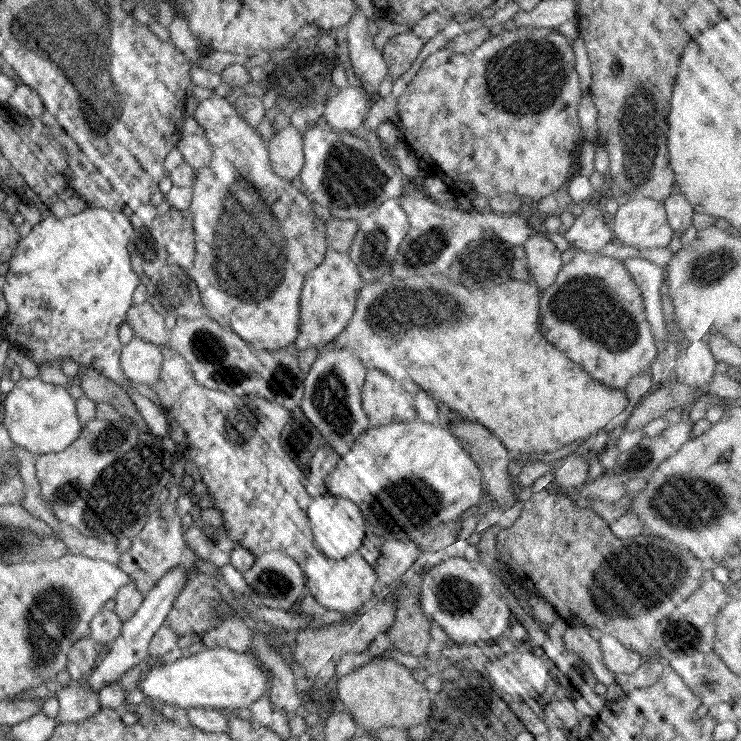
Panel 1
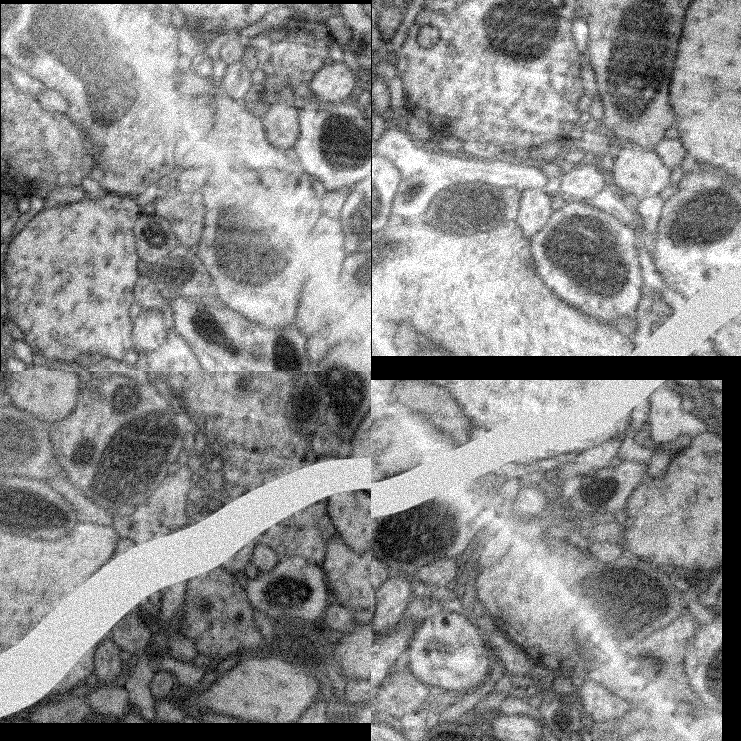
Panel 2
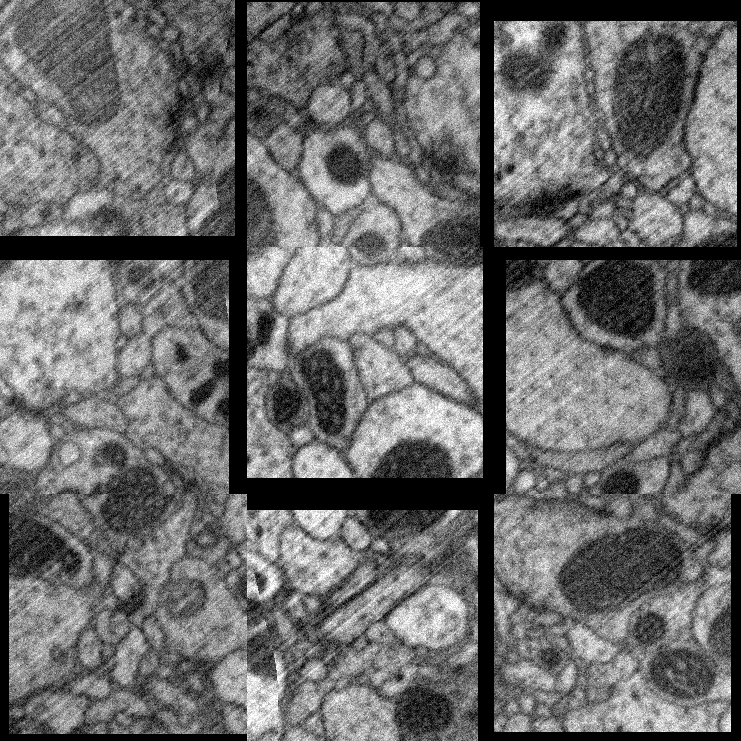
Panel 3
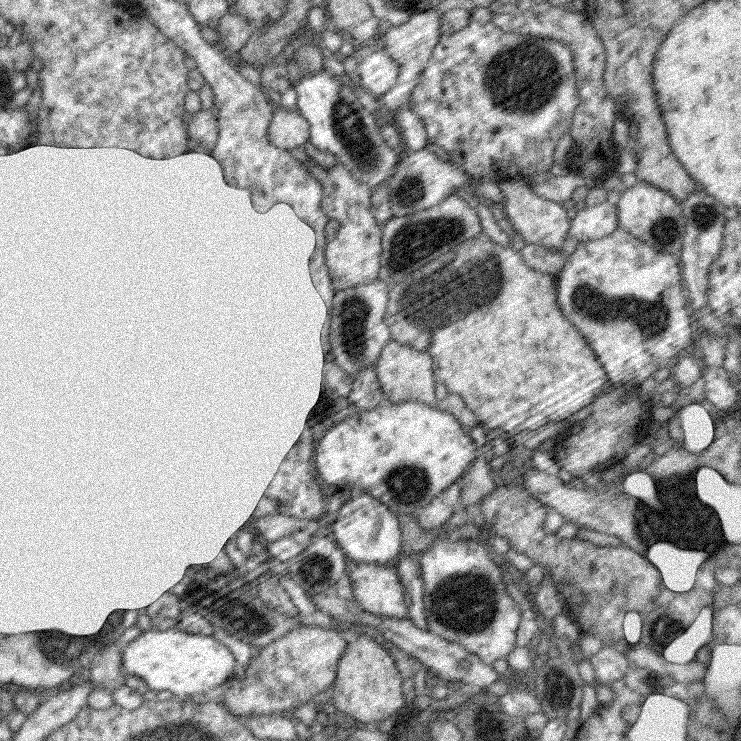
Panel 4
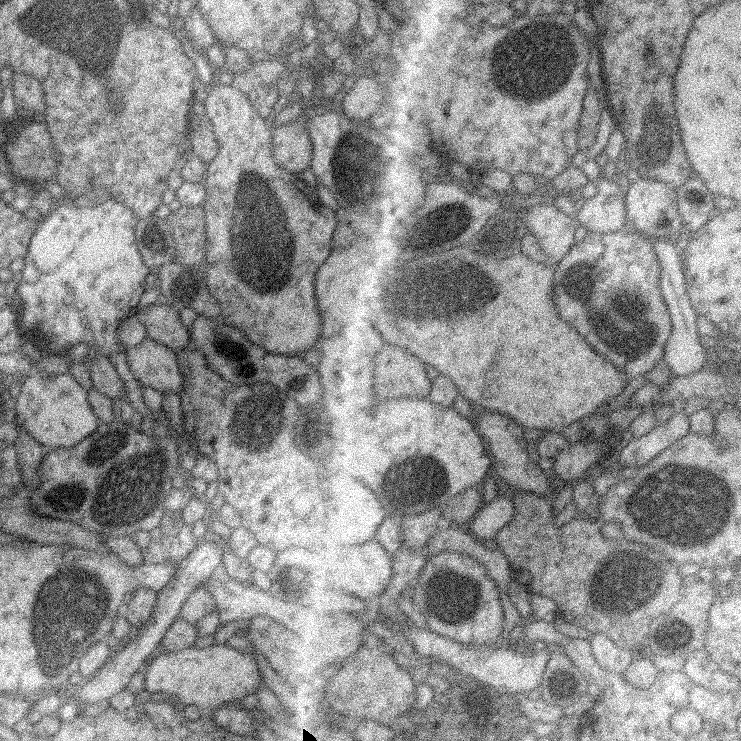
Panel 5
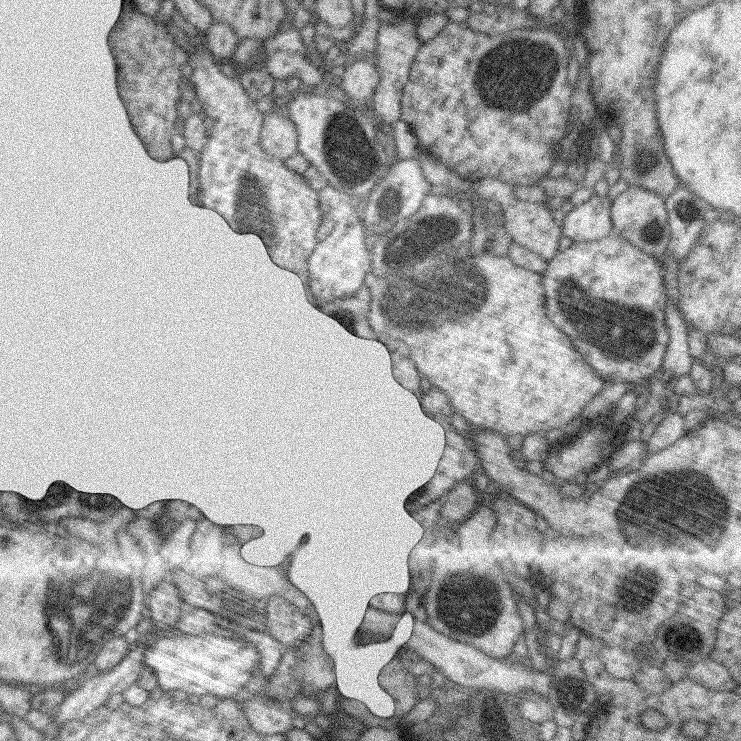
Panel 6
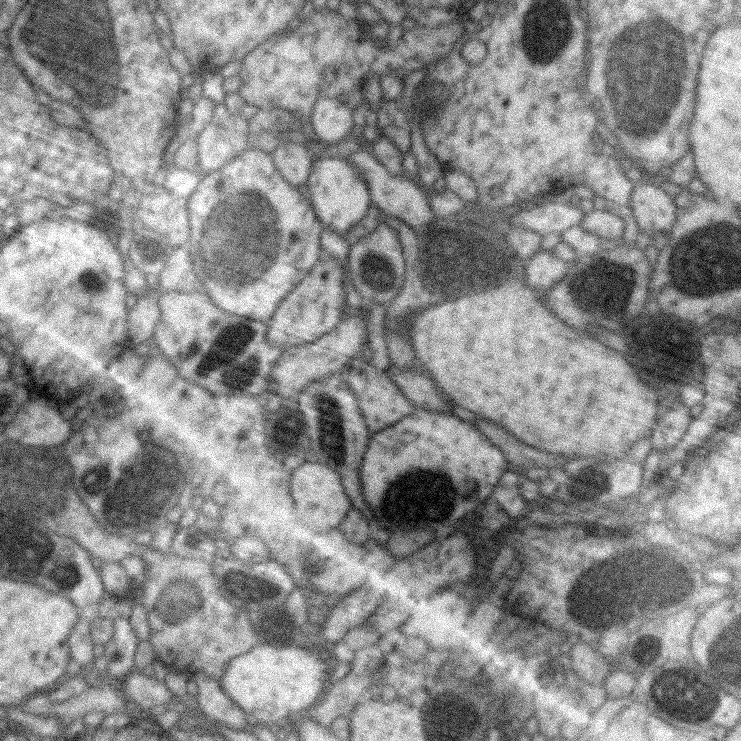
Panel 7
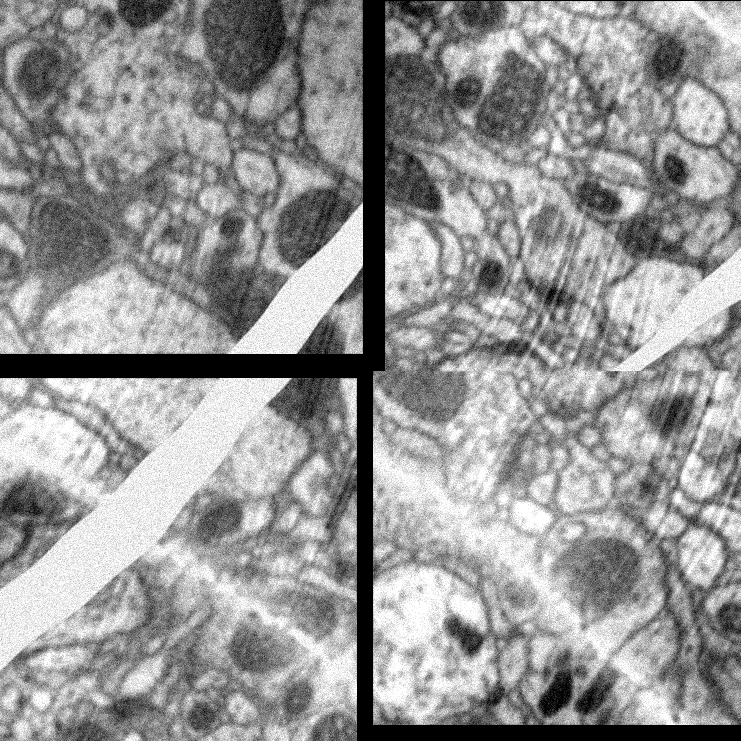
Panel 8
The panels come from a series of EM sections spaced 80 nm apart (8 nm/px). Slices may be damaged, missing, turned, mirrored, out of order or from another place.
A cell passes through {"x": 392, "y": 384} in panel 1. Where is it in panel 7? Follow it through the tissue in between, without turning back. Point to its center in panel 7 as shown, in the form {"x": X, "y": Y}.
{"x": 379, "y": 400}

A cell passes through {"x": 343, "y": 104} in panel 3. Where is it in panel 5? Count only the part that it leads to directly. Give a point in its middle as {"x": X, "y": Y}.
{"x": 366, "y": 98}

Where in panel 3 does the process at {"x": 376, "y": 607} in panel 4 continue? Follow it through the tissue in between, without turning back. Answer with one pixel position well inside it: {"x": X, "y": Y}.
{"x": 314, "y": 567}

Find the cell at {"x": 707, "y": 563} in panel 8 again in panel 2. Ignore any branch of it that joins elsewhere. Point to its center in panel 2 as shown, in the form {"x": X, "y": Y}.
{"x": 337, "y": 143}

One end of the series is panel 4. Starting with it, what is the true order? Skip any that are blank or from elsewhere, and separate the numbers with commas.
4, 6, 5, 1, 2, 3, 7, 8

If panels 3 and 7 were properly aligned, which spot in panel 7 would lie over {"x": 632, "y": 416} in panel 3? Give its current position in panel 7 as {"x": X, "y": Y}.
{"x": 612, "y": 411}

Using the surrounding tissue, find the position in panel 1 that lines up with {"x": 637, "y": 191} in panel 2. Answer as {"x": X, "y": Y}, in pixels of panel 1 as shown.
{"x": 642, "y": 244}

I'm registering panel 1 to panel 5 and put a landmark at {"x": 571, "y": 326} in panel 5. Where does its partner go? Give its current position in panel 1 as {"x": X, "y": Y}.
{"x": 558, "y": 346}

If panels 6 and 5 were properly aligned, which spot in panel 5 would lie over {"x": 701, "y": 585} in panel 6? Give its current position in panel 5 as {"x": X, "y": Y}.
{"x": 692, "y": 578}

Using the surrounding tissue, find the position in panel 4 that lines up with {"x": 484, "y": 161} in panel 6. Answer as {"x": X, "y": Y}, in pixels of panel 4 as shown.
{"x": 495, "y": 161}

